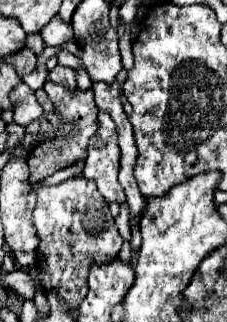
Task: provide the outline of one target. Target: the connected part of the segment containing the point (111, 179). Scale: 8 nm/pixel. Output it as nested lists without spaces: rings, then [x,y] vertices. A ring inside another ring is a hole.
[[[98,114],[98,132],[92,136],[88,146],[88,158],[84,166],[84,176],[94,180],[98,192],[104,196],[108,204],[124,202],[124,190],[118,182],[118,140],[116,140],[116,126],[114,120],[106,114]]]

